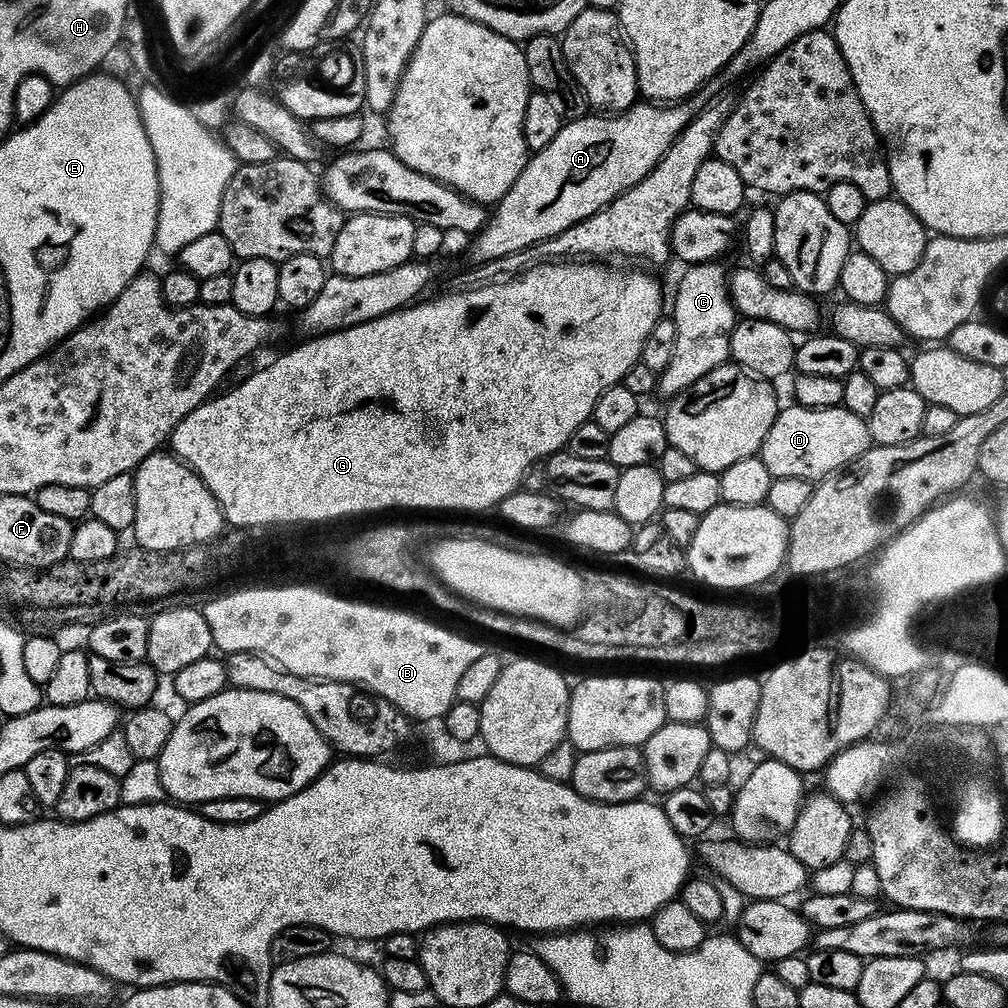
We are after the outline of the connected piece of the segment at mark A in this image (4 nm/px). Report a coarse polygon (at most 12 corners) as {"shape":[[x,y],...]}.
{"shape":[[697,111],[561,123],[471,237],[520,252],[638,186]]}

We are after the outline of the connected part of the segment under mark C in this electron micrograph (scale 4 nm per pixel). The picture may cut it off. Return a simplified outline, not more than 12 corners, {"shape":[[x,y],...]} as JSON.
{"shape":[[685,267],[658,392],[677,396],[729,359],[738,313],[726,268]]}

